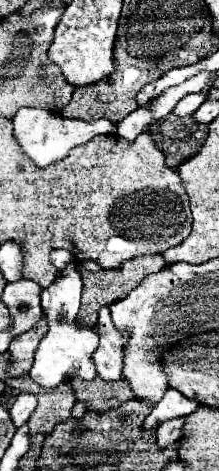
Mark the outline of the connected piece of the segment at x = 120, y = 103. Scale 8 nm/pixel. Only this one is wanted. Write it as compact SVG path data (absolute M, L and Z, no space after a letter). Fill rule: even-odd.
M121 54L121 58L115 56L115 72L109 78L103 78L95 86L77 88L73 92L71 102L61 110L61 116L65 118L79 118L85 122L95 122L99 118L107 118L111 122L121 120L127 116L135 106L135 94L137 94L137 78L141 78L141 70L133 70L133 62L141 62L137 54Z

